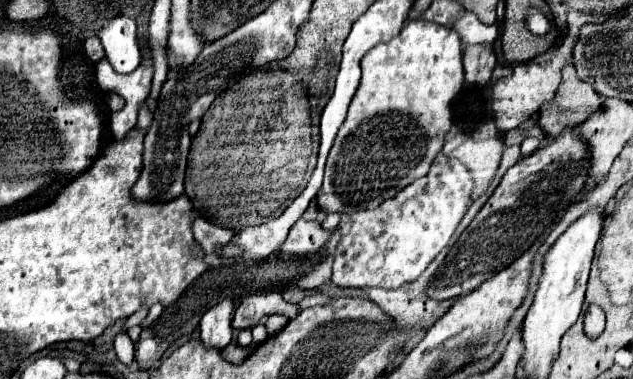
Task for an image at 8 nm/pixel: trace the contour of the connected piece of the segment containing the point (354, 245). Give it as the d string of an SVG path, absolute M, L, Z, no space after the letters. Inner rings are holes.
M442 156L432 164L426 176L414 180L410 186L400 190L394 198L384 200L374 210L362 210L352 214L350 230L342 234L336 246L334 264L332 264L332 282L342 288L378 286L386 290L400 288L402 284L414 282L428 268L428 264L448 246L452 234L456 232L460 220L464 218L464 214L472 204L470 198L472 188L474 188L474 180L470 178L470 170L466 170L466 164L458 162L456 158Z

